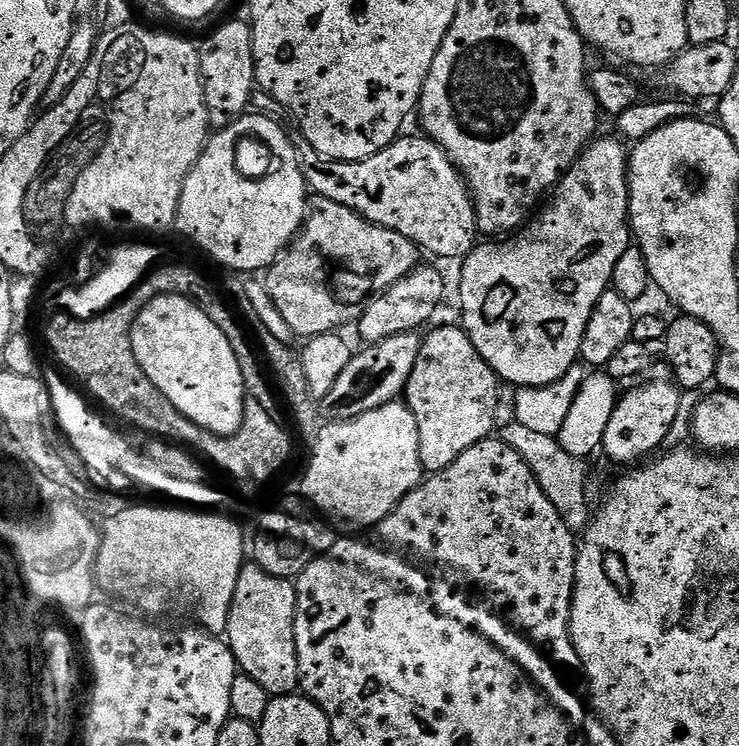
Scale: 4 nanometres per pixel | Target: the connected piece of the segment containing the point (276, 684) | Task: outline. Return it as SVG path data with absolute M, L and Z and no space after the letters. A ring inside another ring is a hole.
M255 562L245 563L238 578L238 586L234 590L234 602L230 606L226 643L234 654L237 669L243 675L254 678L254 682L258 682L258 686L262 686L262 690L266 690L269 697L290 696L299 689L300 671L298 670L298 650L296 649L296 635L294 634L295 625L295 583L291 579L275 576L266 570L262 570L260 565Z

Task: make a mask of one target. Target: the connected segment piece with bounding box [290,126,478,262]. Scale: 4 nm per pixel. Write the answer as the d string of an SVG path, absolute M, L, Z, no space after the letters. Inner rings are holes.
M298 126L293 127L290 139L296 147L300 167L304 169L304 183L316 196L330 198L330 202L338 202L338 206L354 210L359 216L366 217L371 224L389 228L410 238L410 242L414 242L427 255L429 252L430 255L441 256L444 260L463 261L478 243L476 205L468 191L468 181L460 175L459 168L433 140L423 134L408 135L401 135L390 146L386 146L386 150L358 162L324 159L318 154L318 150L314 150L314 146L310 146L306 134Z

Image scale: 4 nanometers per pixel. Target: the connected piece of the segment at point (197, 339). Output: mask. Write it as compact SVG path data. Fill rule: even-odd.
M156 296L132 321L132 349L138 366L146 370L146 378L166 394L178 411L199 428L205 428L213 436L232 436L240 431L246 419L246 389L244 375L238 366L238 358L222 330L214 326L210 317L187 296Z

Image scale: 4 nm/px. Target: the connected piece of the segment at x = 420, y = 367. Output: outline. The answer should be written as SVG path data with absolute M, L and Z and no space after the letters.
M463 327L436 328L428 337L425 335L422 341L417 364L407 385L406 403L418 422L420 457L424 471L431 474L449 468L462 454L466 454L466 450L470 450L470 446L493 435L492 427L496 424L496 407L500 404L502 384L496 371L485 362L482 354L478 354L474 342L470 342Z

